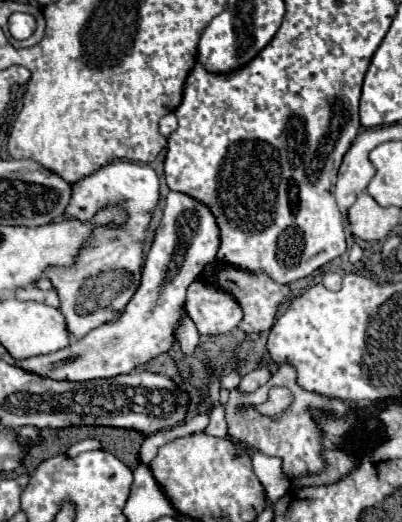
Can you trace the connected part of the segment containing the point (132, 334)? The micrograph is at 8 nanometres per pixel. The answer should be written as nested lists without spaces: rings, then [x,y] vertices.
[[[170,192],[166,196],[166,208],[164,208],[162,222],[156,230],[150,252],[146,254],[140,288],[134,294],[134,298],[128,302],[126,310],[120,312],[120,316],[114,322],[108,322],[108,324],[92,330],[82,340],[76,340],[76,342],[72,340],[66,348],[62,348],[54,354],[20,360],[20,362],[16,362],[16,366],[24,366],[24,370],[36,370],[36,374],[44,374],[46,378],[68,378],[72,382],[84,382],[84,380],[92,380],[92,378],[112,378],[118,374],[130,374],[136,366],[146,364],[150,358],[168,352],[170,346],[176,342],[174,330],[178,328],[178,322],[184,314],[186,290],[202,274],[204,266],[216,258],[218,248],[220,248],[220,228],[216,224],[214,214],[210,212],[210,208],[188,194]]]

